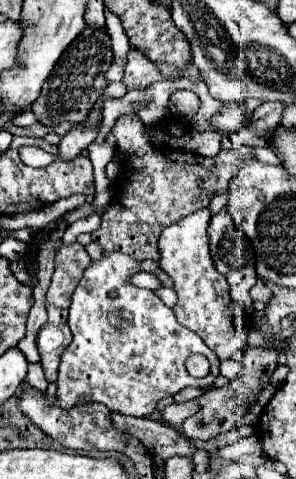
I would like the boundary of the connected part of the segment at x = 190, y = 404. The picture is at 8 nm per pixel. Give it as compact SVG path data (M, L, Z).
M195 399L185 401L185 403L171 403L169 407L163 409L163 421L173 427L179 427L179 425L183 425L183 421L187 417L191 417L191 413L197 413L197 409L199 409L199 405Z

